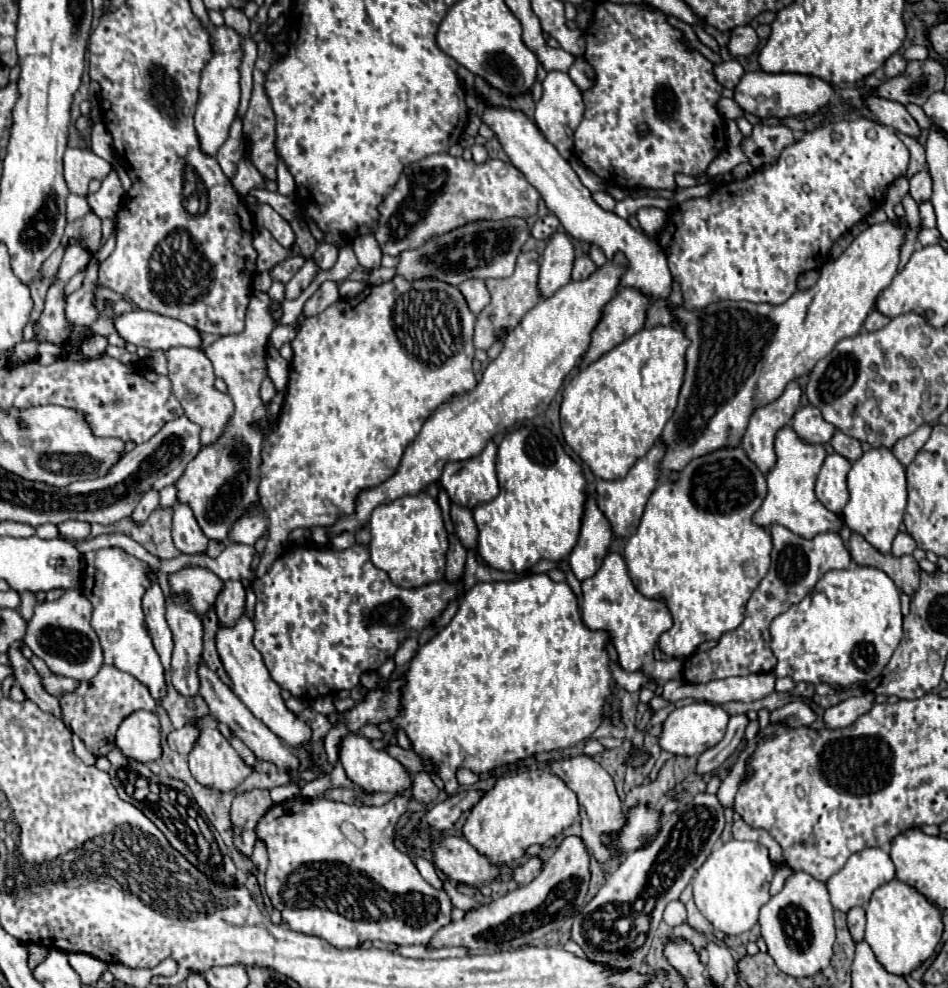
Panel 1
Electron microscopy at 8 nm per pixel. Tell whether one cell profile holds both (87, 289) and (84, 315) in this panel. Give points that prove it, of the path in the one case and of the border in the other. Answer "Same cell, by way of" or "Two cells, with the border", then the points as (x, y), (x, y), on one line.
Same cell, by way of (86, 302)

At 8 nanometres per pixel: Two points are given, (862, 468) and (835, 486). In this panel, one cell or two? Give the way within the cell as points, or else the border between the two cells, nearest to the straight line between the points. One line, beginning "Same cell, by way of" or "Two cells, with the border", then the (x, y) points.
Two cells, with the border (842, 516), (843, 509), (849, 502), (849, 490), (847, 489), (846, 480), (852, 464)

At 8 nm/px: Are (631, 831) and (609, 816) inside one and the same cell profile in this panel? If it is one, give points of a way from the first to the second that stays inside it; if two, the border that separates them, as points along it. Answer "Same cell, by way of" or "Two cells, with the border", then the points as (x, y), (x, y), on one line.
Two cells, with the border (616, 859), (611, 850), (601, 843), (600, 836), (607, 833), (615, 833), (615, 831), (623, 827), (625, 824), (623, 807)

